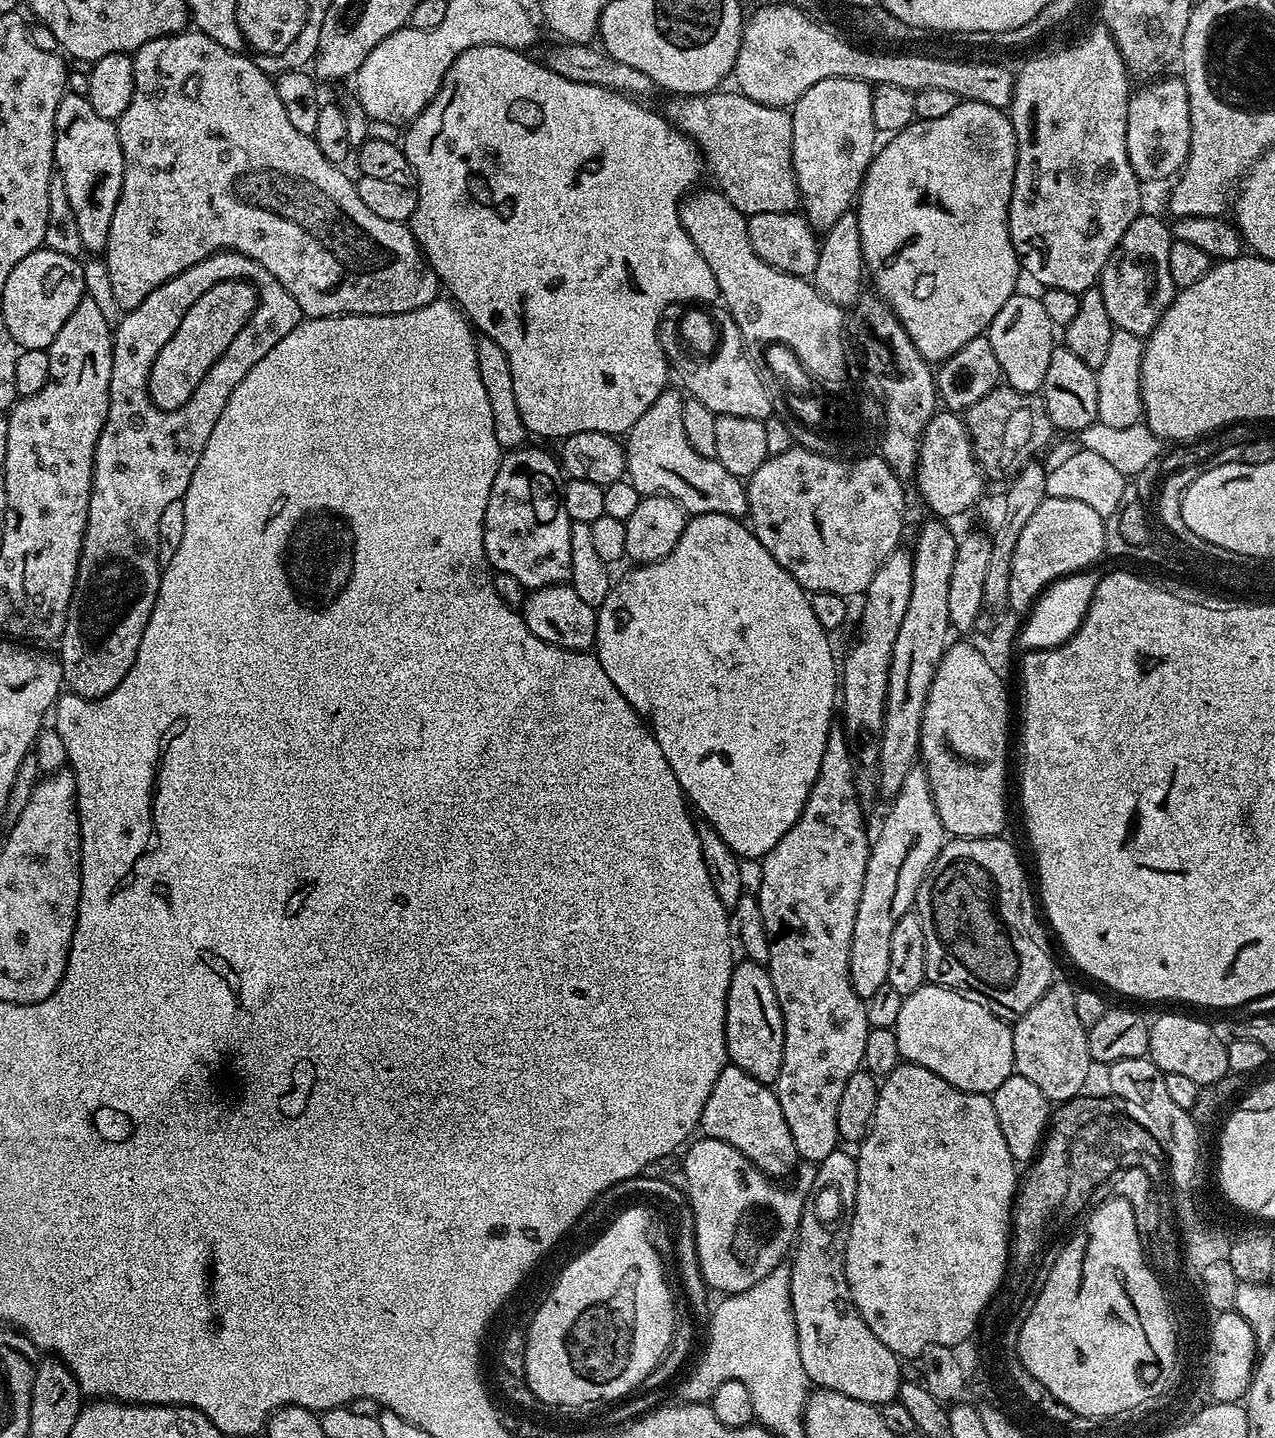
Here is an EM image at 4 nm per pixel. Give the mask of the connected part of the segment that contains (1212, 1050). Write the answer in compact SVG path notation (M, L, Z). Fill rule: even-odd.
M1168 1012L1156 1021L1151 1021L1148 1029L1148 1056L1161 1072L1182 1074L1201 1086L1213 1084L1218 1082L1218 1078L1229 1075L1225 1037L1220 1037L1206 1021L1183 1016L1180 1012Z

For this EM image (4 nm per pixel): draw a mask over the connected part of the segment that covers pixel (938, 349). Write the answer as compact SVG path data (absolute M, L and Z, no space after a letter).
M960 100L946 114L946 118L934 118L933 120L916 120L900 132L891 137L888 145L881 147L872 157L870 166L864 171L864 181L860 184L858 199L854 204L854 211L858 220L858 234L861 235L861 254L863 267L867 275L872 275L875 291L900 320L909 335L910 342L918 350L918 354L929 362L943 362L950 358L970 338L978 338L987 333L988 327L994 322L998 310L1006 306L1011 296L1017 295L1016 279L1022 276L1020 259L1016 257L1016 251L1010 238L1008 229L1008 203L1012 197L1012 183L1016 173L1016 139L1012 129L1012 121L1007 111L986 106L982 102L973 100Z

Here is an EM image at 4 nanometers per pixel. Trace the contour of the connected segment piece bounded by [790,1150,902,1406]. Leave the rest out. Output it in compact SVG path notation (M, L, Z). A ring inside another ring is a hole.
M850 1151L831 1152L825 1160L819 1161L816 1177L812 1180L812 1189L807 1189L804 1213L800 1219L800 1230L794 1245L794 1255L790 1260L792 1277L790 1278L790 1302L794 1322L798 1330L798 1346L802 1354L802 1366L809 1381L821 1388L829 1388L838 1394L846 1394L858 1402L873 1406L891 1404L899 1397L902 1377L901 1361L866 1326L862 1314L852 1301L852 1295L846 1282L844 1255L848 1231L852 1225L852 1215L858 1194L858 1170L855 1155Z

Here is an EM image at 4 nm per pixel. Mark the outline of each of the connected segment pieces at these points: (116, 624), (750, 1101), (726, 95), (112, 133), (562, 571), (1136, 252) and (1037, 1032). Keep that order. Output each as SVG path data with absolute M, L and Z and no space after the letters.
M215 252L210 258L190 266L190 270L155 288L136 308L127 309L114 328L108 417L98 438L98 446L94 450L88 525L84 531L84 545L76 571L72 601L64 621L64 632L58 641L58 659L60 668L64 671L64 683L69 689L73 688L71 691L77 697L85 700L97 700L100 696L110 694L114 686L118 686L118 682L122 682L122 678L126 678L126 674L134 666L146 622L158 598L162 571L158 518L162 518L162 513L166 506L170 506L170 502L184 499L186 486L190 486L190 478L194 478L194 466L198 466L198 458L202 458L200 446L176 444L188 438L170 438L168 412L163 412L153 401L144 404L144 395L146 400L151 400L146 375L146 332L175 332L174 322L182 322L182 314L186 314L182 312L182 308L186 304L193 306L212 286L231 280L245 280L256 288L257 294L257 306L253 316L217 360L222 362L222 370L228 372L228 386L232 384L237 387L238 382L242 382L242 378L246 378L246 374L254 370L254 366L258 366L258 362L262 362L262 358L266 358L266 354L270 354L270 350L274 350L274 346L278 346L278 342L282 342L286 334L290 334L290 330L298 327L302 319L298 302L294 302L290 290L286 290L282 282L278 282L278 278L274 278L274 274L270 274L270 270L266 270L266 266L262 266L254 258L244 256L241 252Z
M726 1066L722 1074L718 1074L718 1082L714 1082L714 1090L710 1090L710 1098L706 1098L706 1106L700 1115L699 1131L734 1146L734 1150L746 1154L758 1170L773 1178L784 1178L780 1176L798 1164L794 1138L790 1126L786 1126L775 1091L735 1066Z
M717 90L709 92L702 96L681 96L678 102L680 104L672 104L666 109L666 115L674 125L677 132L684 133L700 149L707 171L712 171L712 176L716 179L715 187L718 191L729 200L737 210L744 213L745 216L750 217L754 214L770 214L771 212L795 212L800 208L800 191L796 185L796 175L792 169L792 114L788 108L771 108L765 104L754 102L750 98L743 96L739 90L731 90L732 92L724 92L725 90Z
M65 94L56 115L54 158L55 171L66 186L66 198L70 198L70 210L74 210L78 222L84 252L103 253L108 247L110 222L114 218L114 206L118 206L124 177L124 155L117 125L97 114L87 95Z
M501 532L487 543L488 563L497 573L505 572L512 580L525 584L525 589L560 584L569 581L571 574L571 538L574 532Z
M1141 214L1126 226L1122 242L1112 251L1098 281L1100 297L1106 302L1106 314L1110 314L1110 322L1117 329L1147 338L1158 326L1164 311L1172 305L1178 291L1170 278L1172 241L1169 225L1156 216Z
M1053 982L1012 1028L1015 1071L1030 1078L1050 1102L1067 1102L1079 1097L1085 1091L1088 1071L1094 1068L1088 1049L1088 1029L1078 1022L1078 1013L1074 1010L1076 993L1075 987Z

